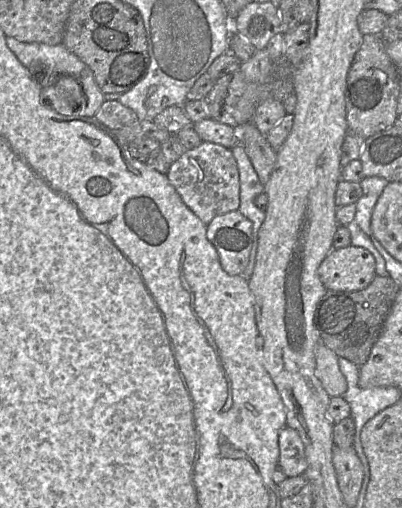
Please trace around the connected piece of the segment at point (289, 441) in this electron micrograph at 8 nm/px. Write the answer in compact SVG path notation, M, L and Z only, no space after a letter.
M286 426L280 430L278 444L279 469L287 477L304 475L307 462L299 434L293 428Z

